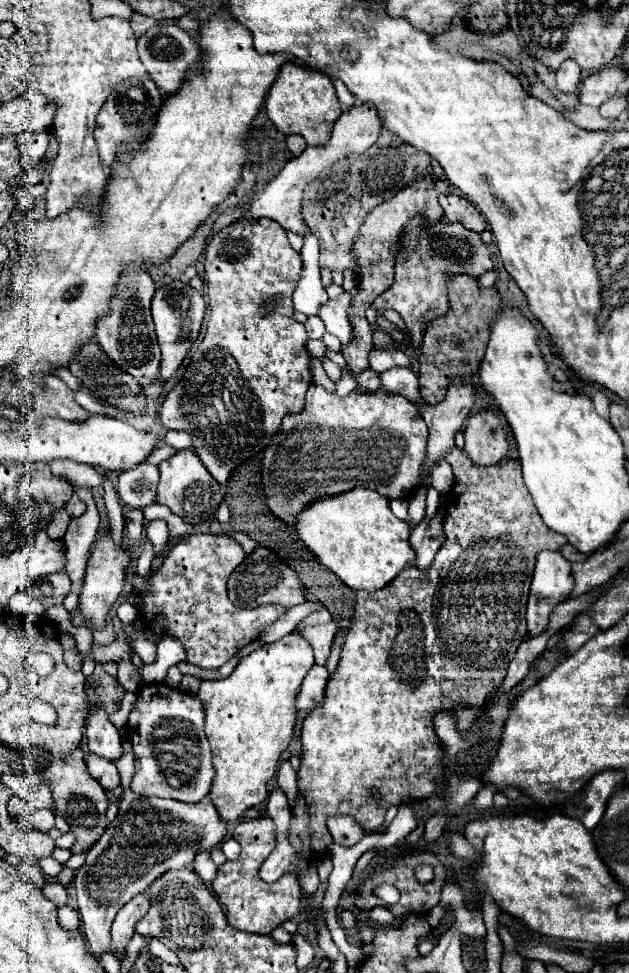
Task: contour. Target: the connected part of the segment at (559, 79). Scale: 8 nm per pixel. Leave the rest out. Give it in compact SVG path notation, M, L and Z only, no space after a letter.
M566 60L558 70L556 70L556 86L564 94L574 94L578 92L582 82L582 70L574 60Z

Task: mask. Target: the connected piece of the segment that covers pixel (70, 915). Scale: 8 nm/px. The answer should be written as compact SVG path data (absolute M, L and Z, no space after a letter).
M58 912L60 926L66 930L76 930L80 926L80 916L78 912Z

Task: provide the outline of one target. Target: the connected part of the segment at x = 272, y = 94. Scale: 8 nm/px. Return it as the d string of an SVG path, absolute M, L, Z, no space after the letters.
M298 64L282 66L278 72L278 78L268 90L266 96L266 112L272 124L284 132L284 134L302 134L304 140L314 146L314 144L324 144L328 140L330 128L334 120L342 114L342 106L336 100L334 84L328 76L322 72L308 72L306 68Z

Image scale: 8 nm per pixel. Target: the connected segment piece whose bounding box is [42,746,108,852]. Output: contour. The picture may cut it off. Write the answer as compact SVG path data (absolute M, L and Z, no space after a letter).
M76 746L70 752L70 756L54 756L52 762L42 770L42 778L52 790L56 812L60 812L66 818L72 834L76 836L76 842L70 848L70 852L86 852L108 826L104 818L108 808L108 798L106 798L106 790L100 784L96 784L96 780L92 780L92 776L88 774L82 746Z

